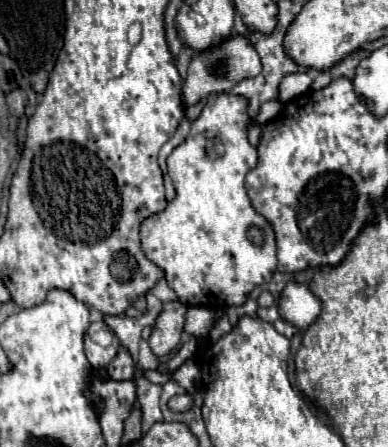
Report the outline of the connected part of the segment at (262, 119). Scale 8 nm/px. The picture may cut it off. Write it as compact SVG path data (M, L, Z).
M268 101L268 103L264 103L262 107L260 107L260 111L258 111L258 115L256 115L256 119L252 119L252 123L258 123L258 125L266 125L270 119L274 119L276 115L278 115L278 111L282 109L282 103L280 101Z

